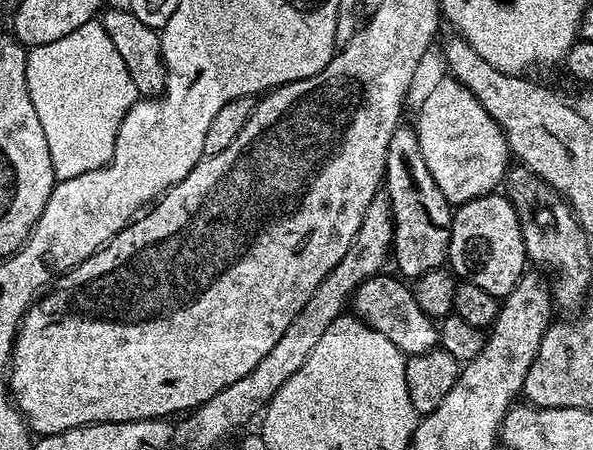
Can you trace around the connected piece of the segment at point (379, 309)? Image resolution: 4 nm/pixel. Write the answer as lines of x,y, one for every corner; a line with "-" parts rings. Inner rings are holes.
380,272
360,284
353,295
354,317
369,324
369,328
381,332
381,336
393,340
393,344
397,344
397,348
405,356
429,354
439,346
439,328
436,319
422,310
415,299
414,289
406,281
395,278
390,278
387,272

